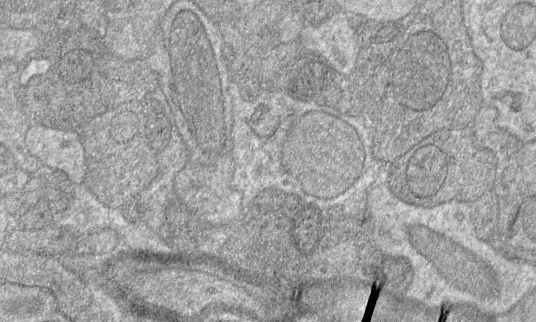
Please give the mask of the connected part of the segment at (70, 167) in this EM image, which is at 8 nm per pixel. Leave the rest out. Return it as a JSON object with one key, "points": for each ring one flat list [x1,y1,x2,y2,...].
{"points":[[33,123,25,143,30,153,43,165,43,170,64,172,73,184,84,182,85,151,79,130,56,129]]}

